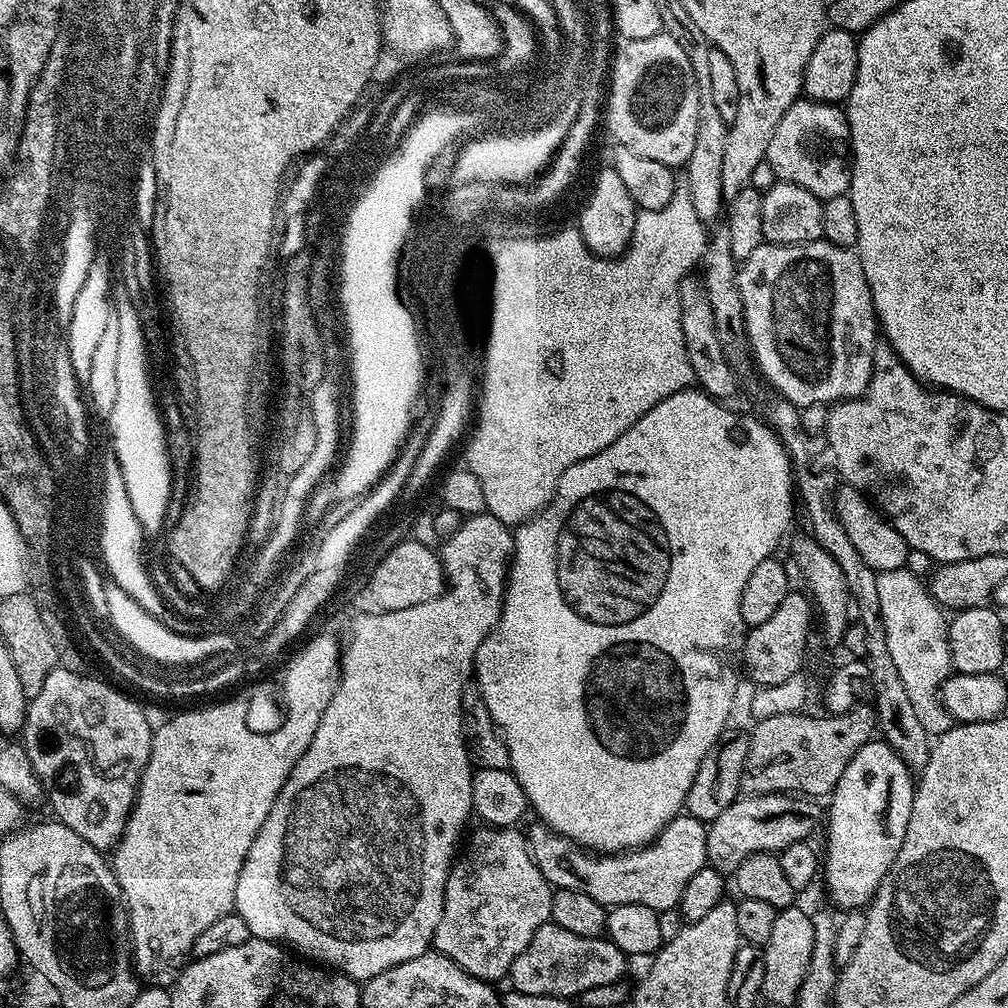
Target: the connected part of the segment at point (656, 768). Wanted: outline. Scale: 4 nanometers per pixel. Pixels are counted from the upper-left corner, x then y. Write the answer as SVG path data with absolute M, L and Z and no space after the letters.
M699 387L684 388L681 392L670 394L670 398L662 398L626 434L622 434L606 450L594 454L590 458L582 458L582 462L574 462L566 474L558 482L556 492L552 496L552 502L530 520L515 529L512 541L512 559L508 566L508 582L504 589L504 605L500 611L498 622L494 630L478 646L478 654L474 665L474 682L480 688L480 696L486 702L486 710L490 718L496 723L497 729L502 733L504 745L508 747L510 754L510 770L518 778L522 790L526 794L531 811L537 812L539 819L548 827L553 828L559 836L572 841L573 844L584 850L591 850L596 854L623 854L633 850L639 850L655 840L657 834L673 820L681 815L682 809L687 805L690 786L694 786L694 778L698 774L698 766L702 766L702 758L714 746L714 742L729 727L728 715L732 712L732 703L736 700L736 687L742 680L742 657L744 654L744 638L746 625L742 618L740 603L742 602L742 589L750 578L750 573L758 567L758 562L769 559L772 552L780 544L784 535L789 535L788 527L792 524L792 500L794 502L794 471L792 459L780 441L776 432L763 420L755 420L752 416L743 416L740 412L731 412L728 406L721 401L712 399L707 392Z

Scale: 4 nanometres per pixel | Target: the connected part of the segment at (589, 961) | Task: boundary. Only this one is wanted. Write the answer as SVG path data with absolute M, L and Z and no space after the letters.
M551 922L543 924L530 938L530 946L514 958L510 973L511 987L522 994L546 994L547 996L579 997L581 992L590 990L590 986L610 986L625 979L629 961L622 950L614 946L607 938L578 938L570 930Z

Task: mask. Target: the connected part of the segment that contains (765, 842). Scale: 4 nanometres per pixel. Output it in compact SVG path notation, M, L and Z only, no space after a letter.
M787 792L741 795L707 825L708 864L719 872L734 874L750 854L778 854L786 846L794 846L794 842L808 840L816 828L816 808L812 804L811 799Z

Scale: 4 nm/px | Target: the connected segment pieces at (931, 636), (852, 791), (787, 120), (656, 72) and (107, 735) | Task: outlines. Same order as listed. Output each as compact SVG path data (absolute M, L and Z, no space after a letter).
M907 567L878 574L880 612L888 649L902 679L907 695L916 708L920 723L930 736L951 728L952 719L939 700L941 686L951 676L948 620L927 587Z
M873 738L850 758L836 789L830 793L832 805L828 808L828 853L822 856L822 884L828 887L828 896L840 910L860 910L871 904L882 878L894 866L898 850L902 850L902 838L906 838L906 826L910 826L910 810L914 806L916 786L914 772L883 738Z
M807 98L795 100L782 114L774 138L770 138L766 159L774 166L777 181L802 186L821 202L845 195L852 183L847 115L834 104Z
M661 30L650 38L638 38L637 40L624 40L621 48L616 52L616 61L612 64L612 89L608 92L608 128L612 131L613 141L616 144L626 146L634 150L634 154L643 154L645 158L654 158L654 162L662 162L666 167L675 169L684 166L690 158L694 147L694 136L697 133L698 119L698 86L695 85L694 71L691 70L690 61L686 53L678 46L678 43L670 34Z
M57 666L46 678L42 690L38 690L38 694L29 699L28 713L24 719L24 727L22 729L22 743L28 755L28 761L32 763L34 774L40 780L40 787L46 800L48 796L48 804L52 807L53 814L56 815L53 817L59 823L70 826L70 830L74 830L74 834L78 834L78 838L86 838L86 842L90 842L90 846L101 850L115 849L116 843L120 841L128 816L132 813L132 805L136 802L136 789L140 787L140 775L144 772L146 762L150 758L152 737L154 735L154 724L148 721L148 716L140 709L139 702L131 700L126 693L119 692L118 688L108 683L105 679L96 679L83 676L82 674L71 673L70 670Z

